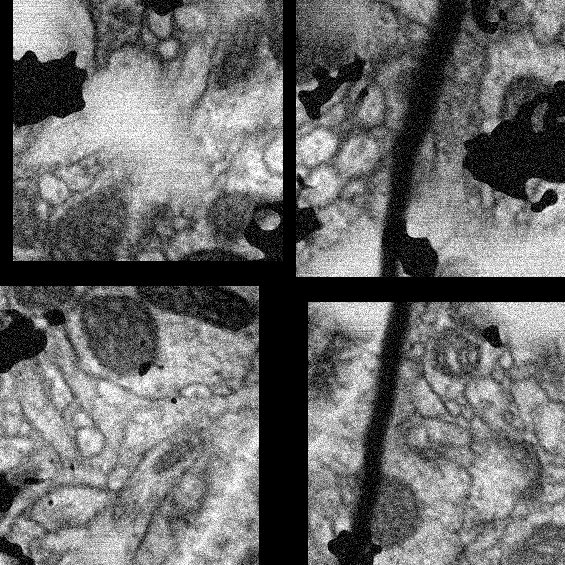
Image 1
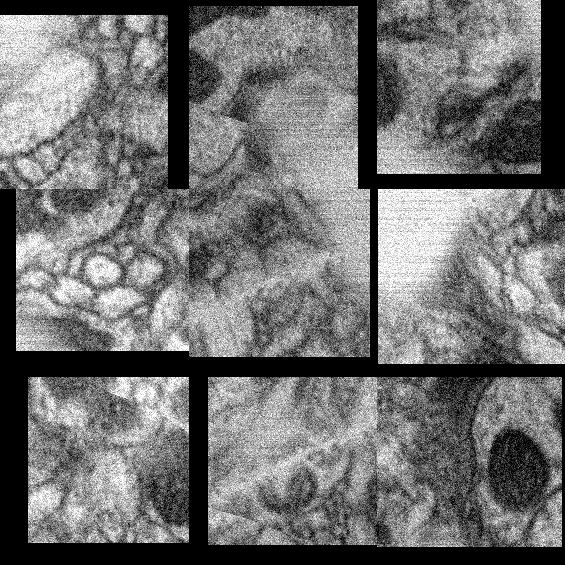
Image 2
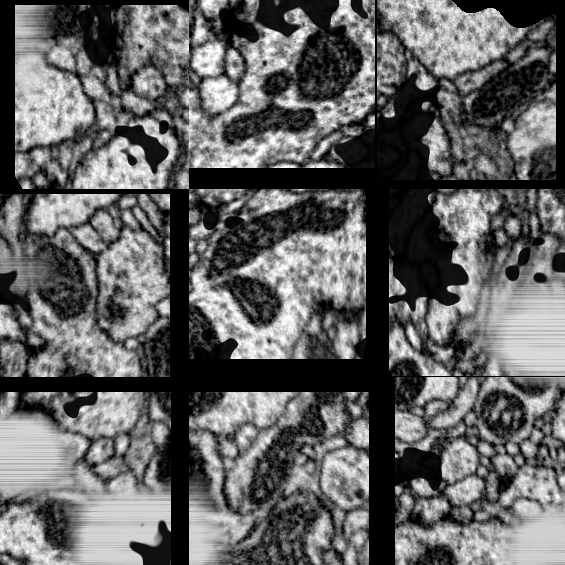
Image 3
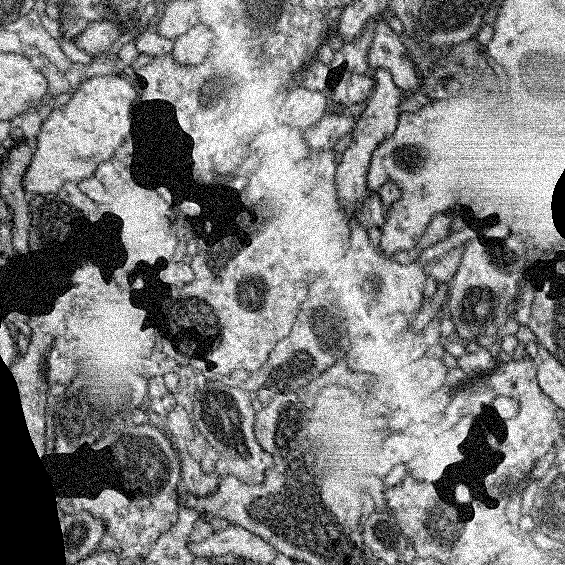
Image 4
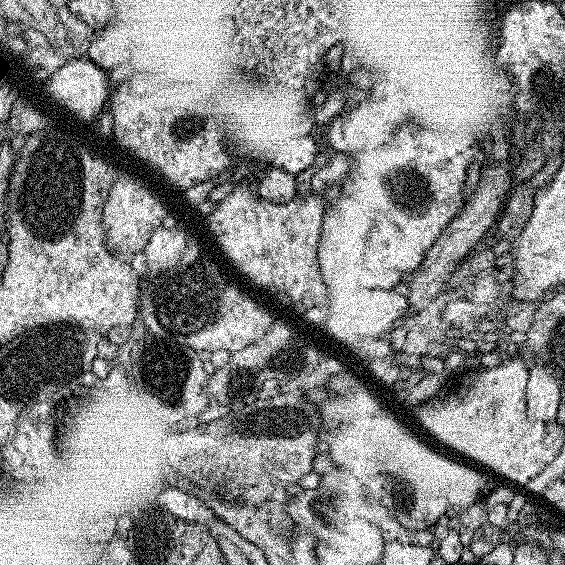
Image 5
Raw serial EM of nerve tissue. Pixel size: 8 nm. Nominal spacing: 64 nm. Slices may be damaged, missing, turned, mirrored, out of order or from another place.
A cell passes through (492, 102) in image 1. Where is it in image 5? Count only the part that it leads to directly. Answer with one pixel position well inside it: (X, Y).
(535, 42)

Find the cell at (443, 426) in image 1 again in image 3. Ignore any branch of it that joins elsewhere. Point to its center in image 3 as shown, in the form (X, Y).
(470, 490)

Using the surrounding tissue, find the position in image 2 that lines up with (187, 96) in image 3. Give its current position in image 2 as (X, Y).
(102, 29)

